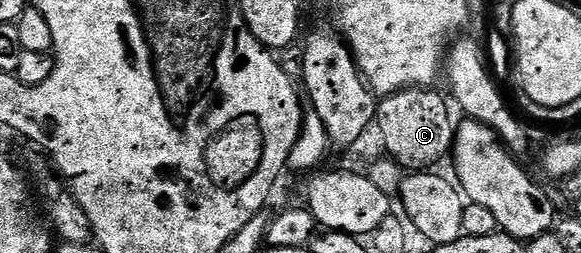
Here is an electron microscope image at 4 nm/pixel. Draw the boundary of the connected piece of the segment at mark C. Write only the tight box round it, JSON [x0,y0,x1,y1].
[375,87,454,174]

